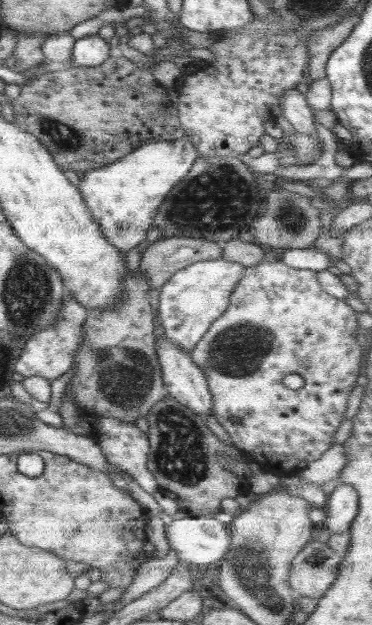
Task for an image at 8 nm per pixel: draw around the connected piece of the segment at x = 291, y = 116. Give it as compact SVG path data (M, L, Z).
M297 89L288 91L280 101L283 108L283 116L300 136L318 140L318 133L313 124L313 115L306 98Z

